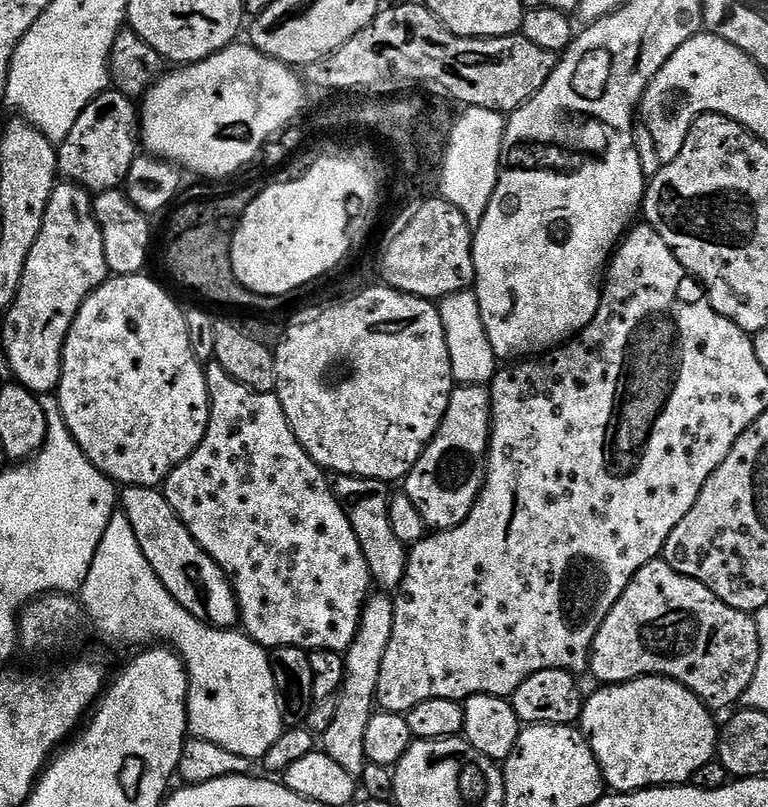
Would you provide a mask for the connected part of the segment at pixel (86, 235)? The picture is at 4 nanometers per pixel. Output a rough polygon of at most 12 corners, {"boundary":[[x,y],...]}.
{"boundary":[[57,183],[2,345],[59,389],[74,310],[110,276],[93,197]]}

